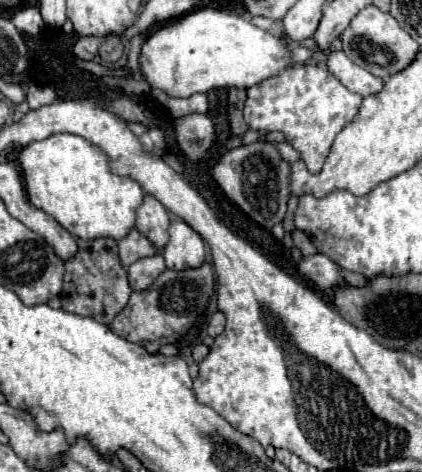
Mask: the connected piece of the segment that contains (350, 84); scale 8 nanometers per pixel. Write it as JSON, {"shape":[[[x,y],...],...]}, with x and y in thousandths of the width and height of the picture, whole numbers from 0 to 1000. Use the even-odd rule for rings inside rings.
{"shape":[[[782,110],[777,114],[777,148],[829,191],[853,203],[877,203],[905,191],[905,165],[882,161],[872,148],[844,140],[815,110]]]}

